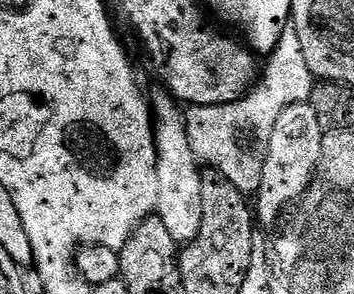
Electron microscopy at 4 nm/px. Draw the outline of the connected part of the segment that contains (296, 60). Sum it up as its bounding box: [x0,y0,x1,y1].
[185,23,317,195]

